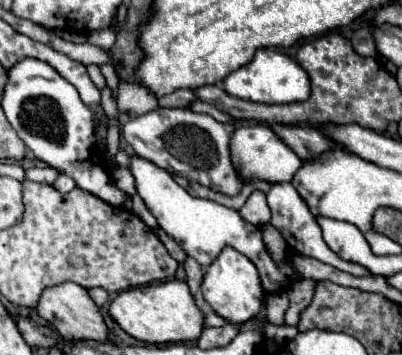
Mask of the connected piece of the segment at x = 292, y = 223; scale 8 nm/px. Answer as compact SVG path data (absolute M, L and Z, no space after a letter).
M274 183L272 189L268 191L268 207L272 211L272 219L270 223L284 235L286 243L300 255L306 255L306 257L316 257L318 261L324 261L340 271L346 271L350 275L356 275L356 277L364 277L364 275L370 275L368 269L364 269L362 265L356 265L356 263L348 263L344 259L340 259L322 239L322 229L320 225L316 223L316 217L310 213L306 201L300 197L300 193L294 189L292 183Z

